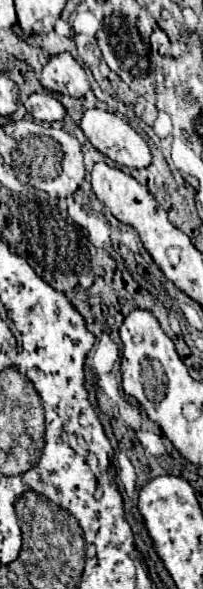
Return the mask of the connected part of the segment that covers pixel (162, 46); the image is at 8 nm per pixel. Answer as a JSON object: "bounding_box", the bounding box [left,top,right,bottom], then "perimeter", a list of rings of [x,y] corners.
{"bounding_box":[150,28,171,55],"perimeter":[[[157,28],[151,34],[150,48],[152,49],[152,52],[158,52],[160,55],[168,54],[171,48],[171,42],[162,29]]]}

